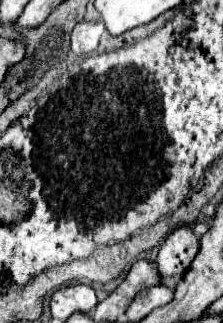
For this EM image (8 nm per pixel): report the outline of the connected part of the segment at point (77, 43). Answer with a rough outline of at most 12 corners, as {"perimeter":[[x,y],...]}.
{"perimeter":[[79,22],[73,54],[91,54],[105,32],[103,22]]}

